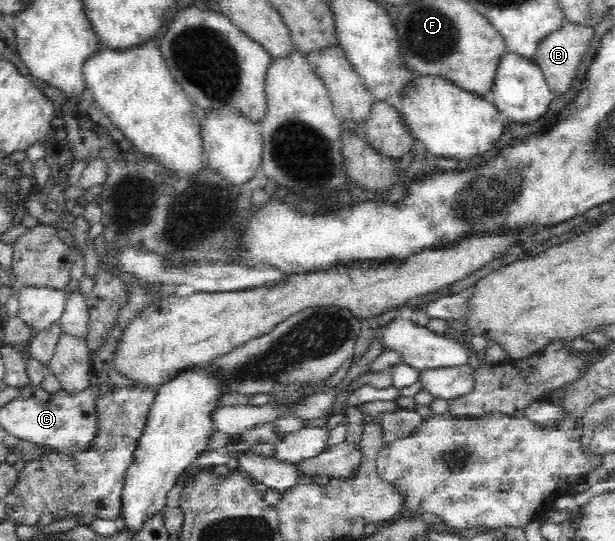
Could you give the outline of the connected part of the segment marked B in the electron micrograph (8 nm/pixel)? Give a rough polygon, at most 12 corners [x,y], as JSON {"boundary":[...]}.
{"boundary":[[565,18],[535,46],[554,95],[570,90],[593,33]]}

